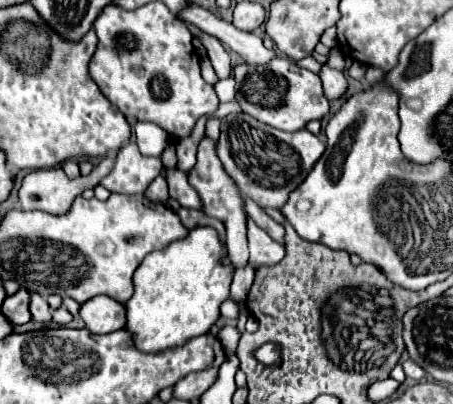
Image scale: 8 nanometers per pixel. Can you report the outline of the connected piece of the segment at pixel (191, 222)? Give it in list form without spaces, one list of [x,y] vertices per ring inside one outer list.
[[[181,207],[177,211],[177,215],[179,216],[181,222],[188,230],[191,230],[197,226],[211,226],[215,228],[219,233],[219,238],[221,242],[225,244],[226,241],[225,227],[221,221],[208,217],[202,211],[187,209],[183,207]]]

